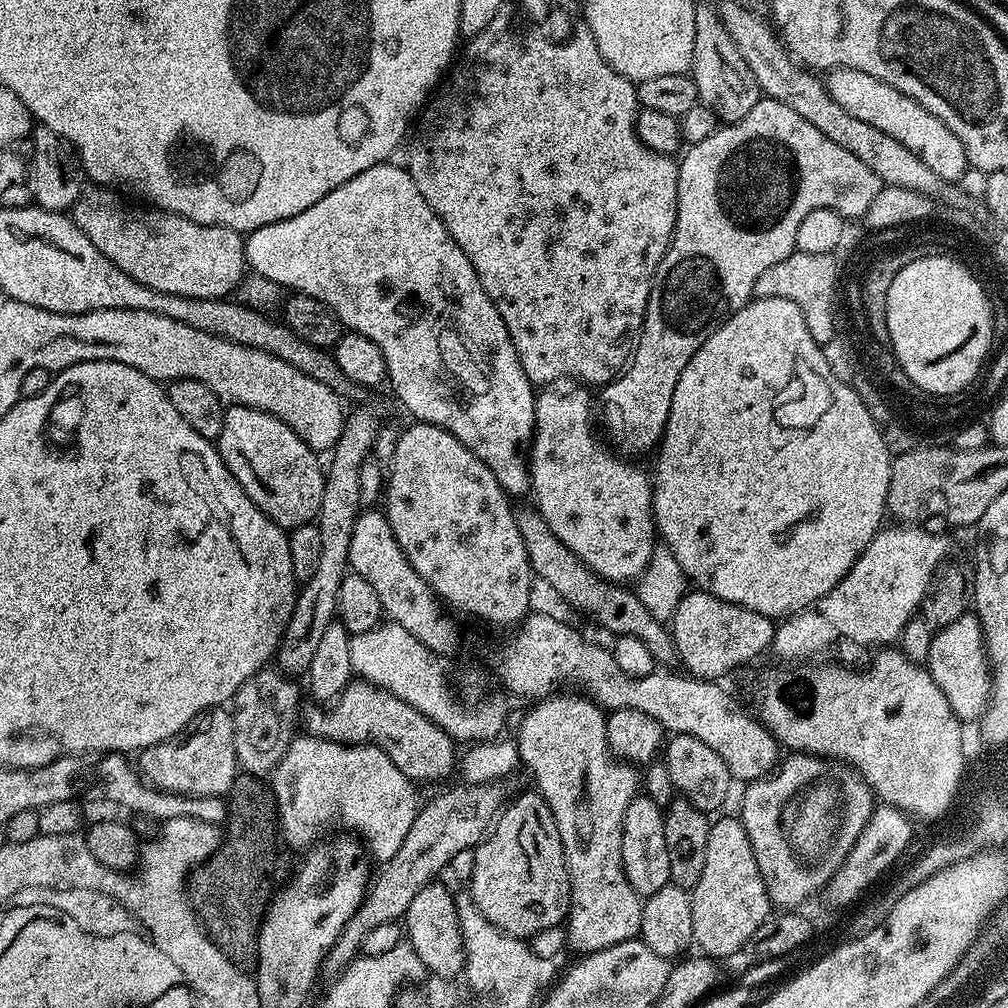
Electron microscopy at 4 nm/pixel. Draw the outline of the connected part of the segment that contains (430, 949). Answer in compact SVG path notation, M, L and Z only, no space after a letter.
M440 883L426 884L418 890L418 894L414 894L410 906L404 911L402 928L406 933L407 943L411 944L431 975L456 978L464 970L463 936L459 912L456 909L453 889L450 890Z

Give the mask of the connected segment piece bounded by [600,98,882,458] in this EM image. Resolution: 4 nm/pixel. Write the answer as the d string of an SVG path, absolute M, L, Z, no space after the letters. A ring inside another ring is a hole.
M767 98L760 99L754 106L754 110L750 110L750 114L746 114L746 118L736 120L733 124L717 127L716 132L710 134L710 138L702 138L702 142L691 145L687 151L678 160L680 173L678 174L678 194L676 195L676 225L672 231L670 246L652 279L652 289L644 315L644 327L640 329L632 358L628 361L628 367L616 379L603 385L601 391L604 392L601 394L600 400L604 403L604 424L608 427L609 436L607 439L610 441L611 447L625 458L640 458L636 456L644 456L648 451L651 453L663 440L670 402L674 398L674 386L678 386L678 378L682 378L682 370L686 370L686 362L690 362L690 358L694 358L694 354L700 349L702 342L706 342L706 338L710 338L710 334L714 334L714 330L721 328L733 314L742 310L742 306L746 306L748 301L753 299L754 282L758 282L758 277L767 268L774 266L774 262L782 262L782 258L786 258L794 251L798 226L806 219L806 214L810 214L810 210L829 208L845 218L863 217L870 202L874 202L874 198L878 198L882 187L878 174L874 174L874 170L870 170L870 166L865 166L857 156L850 154L850 150L842 150L842 146L838 146L838 142L830 142L830 138L826 138L826 134L822 134L822 130L818 130L818 126L810 126L810 122L806 122L806 118L802 118L802 114L790 110L790 106Z

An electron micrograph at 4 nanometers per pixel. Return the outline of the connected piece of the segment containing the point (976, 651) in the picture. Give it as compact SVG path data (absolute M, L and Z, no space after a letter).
M975 614L958 618L958 622L950 622L950 626L939 629L933 635L926 669L961 722L979 721L988 707L988 697L992 694L992 674L988 663L988 649L984 643L984 631Z

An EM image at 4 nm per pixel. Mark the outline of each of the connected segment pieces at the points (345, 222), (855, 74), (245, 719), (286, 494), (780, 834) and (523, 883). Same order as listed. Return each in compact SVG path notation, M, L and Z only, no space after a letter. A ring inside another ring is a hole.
M385 162L378 166L370 166L370 170L362 170L362 174L358 174L354 178L350 178L350 182L346 182L342 186L338 186L338 190L330 190L330 194L326 194L326 198L322 198L318 202L314 202L314 206L310 206L310 210L302 210L302 214L294 214L294 218L286 218L279 220L273 224L267 224L261 228L255 228L254 231L247 233L244 241L244 259L247 267L251 269L257 276L262 276L267 280L279 284L281 289L291 290L293 293L301 296L309 296L318 302L322 302L332 313L340 319L340 323L350 332L357 332L366 338L370 338L370 342L374 342L374 346L378 346L378 350L382 350L382 358L386 362L387 383L392 383L392 388L396 391L396 396L400 399L400 404L406 411L412 415L413 421L422 424L433 424L442 430L446 430L454 438L458 438L458 442L462 442L462 446L466 446L466 450L470 450L476 457L487 466L494 474L494 478L502 486L502 490L508 493L509 497L516 498L523 492L529 491L532 474L530 471L530 449L532 446L532 433L536 431L536 397L534 385L529 380L526 370L522 370L522 362L518 362L518 354L514 350L514 342L510 342L510 334L506 330L506 322L502 322L502 314L498 314L498 310L494 306L494 302L490 302L490 298L486 294L486 290L482 290L482 282L478 282L478 274L474 270L474 266L470 262L470 258L466 258L466 254L462 254L462 250L458 246L458 242L454 242L454 238L450 234L450 230L446 230L446 226L442 222L442 218L438 218L438 214L434 214L434 210L426 202L426 198L422 198L422 190L418 190L418 186L414 186L414 178L410 175L407 167L396 165L396 162Z
M834 68L827 73L826 87L828 95L832 96L846 114L854 114L854 118L862 118L862 122L868 122L877 130L882 130L882 134L890 134L890 138L898 138L906 150L914 150L934 174L938 174L943 180L949 182L959 181L959 176L964 171L969 171L970 165L966 158L966 150L962 142L930 110L926 110L914 98L894 90L886 82L874 78L870 74L862 74L862 70L857 68Z
M265 666L253 674L232 697L230 711L234 726L234 750L239 767L245 773L267 777L288 753L298 732L296 724L298 728L302 716L300 688L296 683L293 677L275 667Z
M233 404L224 409L218 447L238 486L279 528L291 530L315 521L322 506L325 469L321 457L286 422L257 408Z
M806 752L785 755L767 776L751 781L745 788L748 789L740 800L738 818L744 823L746 834L750 834L758 868L768 887L768 896L777 909L803 909L803 904L815 892L825 891L836 871L844 865L854 842L858 842L858 834L862 834L872 816L874 795L855 768L836 759Z
M535 790L524 792L501 811L494 827L476 845L470 893L478 910L512 936L530 938L567 921L572 887L562 838L550 806Z

